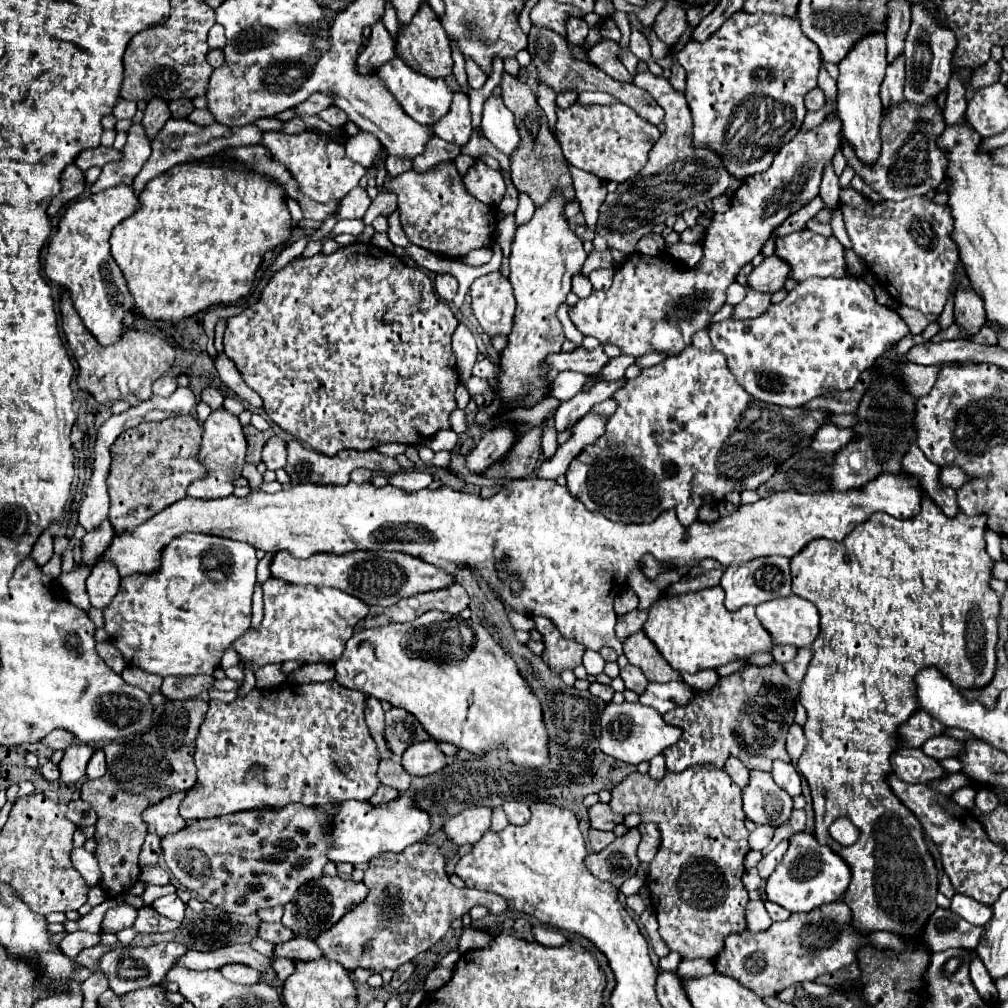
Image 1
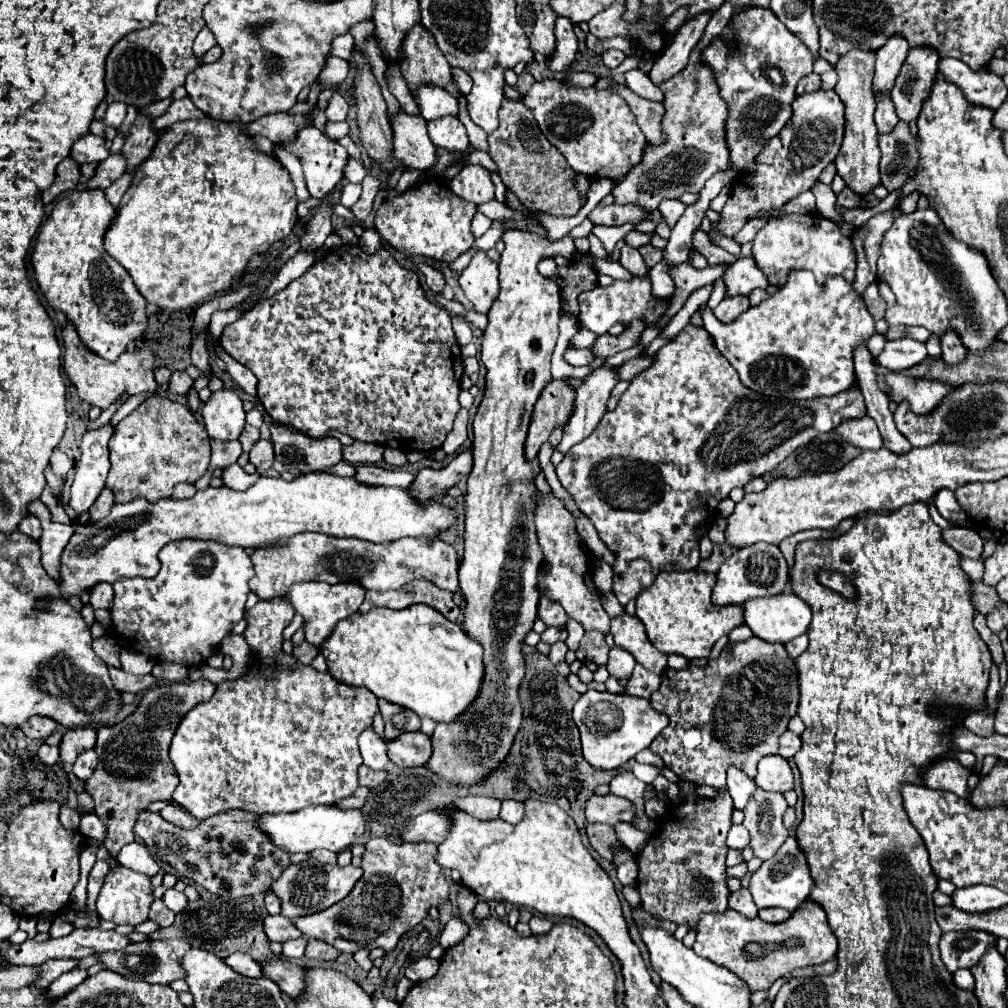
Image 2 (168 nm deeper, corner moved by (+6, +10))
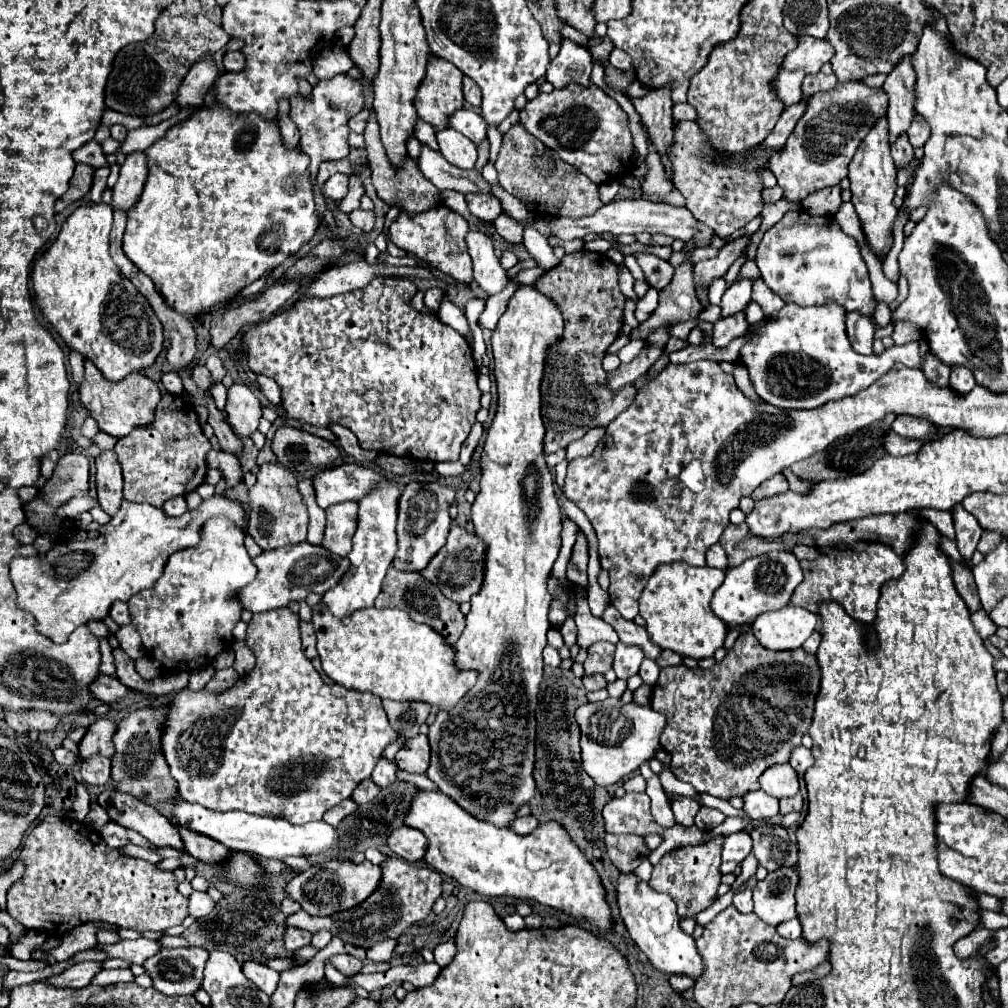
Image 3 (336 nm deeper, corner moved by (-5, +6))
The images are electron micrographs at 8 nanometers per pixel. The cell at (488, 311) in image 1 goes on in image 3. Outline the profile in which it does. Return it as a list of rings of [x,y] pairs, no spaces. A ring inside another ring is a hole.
[[[481,232],[467,234],[467,246],[473,260],[473,280],[487,296],[501,292],[509,284],[509,276],[493,252],[493,242]]]

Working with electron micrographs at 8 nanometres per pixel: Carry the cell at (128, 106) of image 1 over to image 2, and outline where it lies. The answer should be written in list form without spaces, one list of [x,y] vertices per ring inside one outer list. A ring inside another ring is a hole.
[[[112,102],[106,110],[106,116],[104,116],[104,124],[106,126],[112,126],[112,128],[118,128],[122,124],[122,120],[126,118],[126,104],[124,102]]]

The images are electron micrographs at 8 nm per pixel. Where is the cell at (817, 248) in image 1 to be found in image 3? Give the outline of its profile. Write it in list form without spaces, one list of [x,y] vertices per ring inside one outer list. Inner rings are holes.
[[[803,210],[787,212],[765,232],[755,262],[765,284],[785,302],[815,306],[821,304],[823,298],[833,298],[849,312],[859,310],[863,314],[873,314],[875,310],[869,272],[861,250],[831,216],[811,216]]]

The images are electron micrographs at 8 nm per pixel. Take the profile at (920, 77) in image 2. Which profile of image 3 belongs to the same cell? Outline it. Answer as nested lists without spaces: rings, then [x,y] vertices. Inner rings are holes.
[[[915,114],[909,130],[907,130],[907,136],[909,136],[909,142],[913,146],[923,146],[925,140],[929,138],[929,124],[927,122],[919,122],[919,116]]]

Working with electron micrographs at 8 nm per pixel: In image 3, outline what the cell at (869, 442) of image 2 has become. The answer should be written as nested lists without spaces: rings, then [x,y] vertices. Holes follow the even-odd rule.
[[[889,430],[887,434],[883,434],[881,442],[883,442],[885,452],[889,452],[891,456],[905,456],[905,454],[913,454],[913,452],[917,452],[917,450],[923,446],[923,442],[907,440],[907,438],[903,438],[903,436],[895,434],[893,430]]]

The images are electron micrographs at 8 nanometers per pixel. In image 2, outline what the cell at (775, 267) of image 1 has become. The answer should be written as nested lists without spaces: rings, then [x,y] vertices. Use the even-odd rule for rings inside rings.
[[[738,258],[722,276],[726,296],[748,296],[754,288],[768,288],[766,276],[758,270],[754,258]]]

